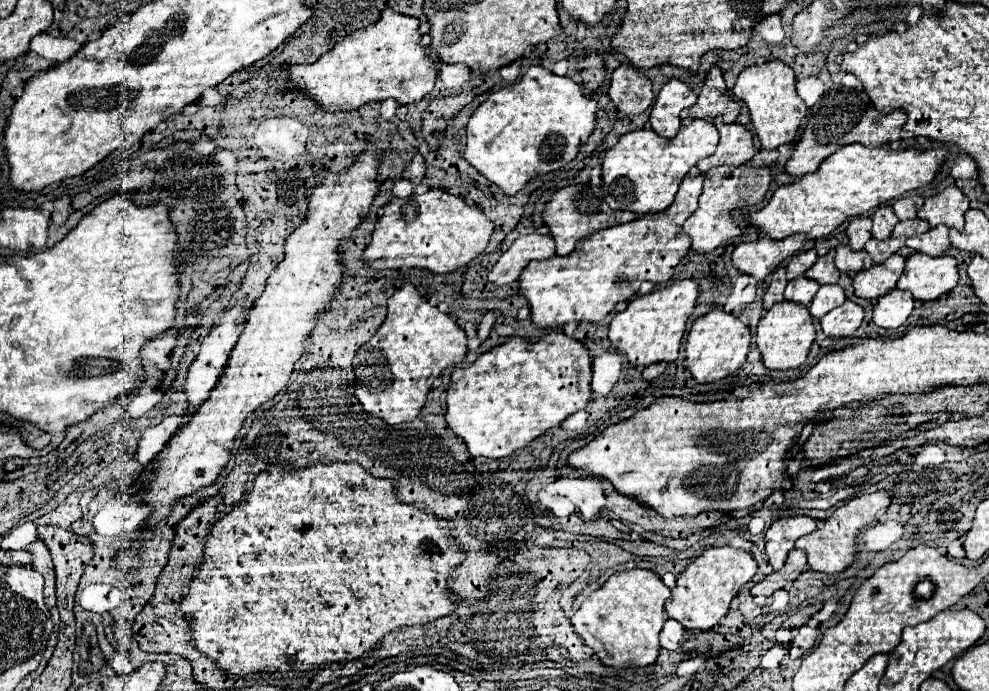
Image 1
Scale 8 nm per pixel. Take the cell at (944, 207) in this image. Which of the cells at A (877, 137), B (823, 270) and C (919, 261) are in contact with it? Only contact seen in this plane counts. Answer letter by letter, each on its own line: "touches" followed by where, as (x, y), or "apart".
A: apart
B: apart
C: apart

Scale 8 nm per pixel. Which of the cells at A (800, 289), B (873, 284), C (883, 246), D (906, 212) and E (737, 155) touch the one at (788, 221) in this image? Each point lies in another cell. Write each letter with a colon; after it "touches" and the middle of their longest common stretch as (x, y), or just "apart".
A: apart
B: apart
C: apart
D: touches (903, 195)
E: apart

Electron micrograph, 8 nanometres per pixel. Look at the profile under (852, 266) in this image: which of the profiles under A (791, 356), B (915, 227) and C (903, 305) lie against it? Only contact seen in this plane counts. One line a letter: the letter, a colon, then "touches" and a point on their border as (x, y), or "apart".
A: apart
B: apart
C: apart

